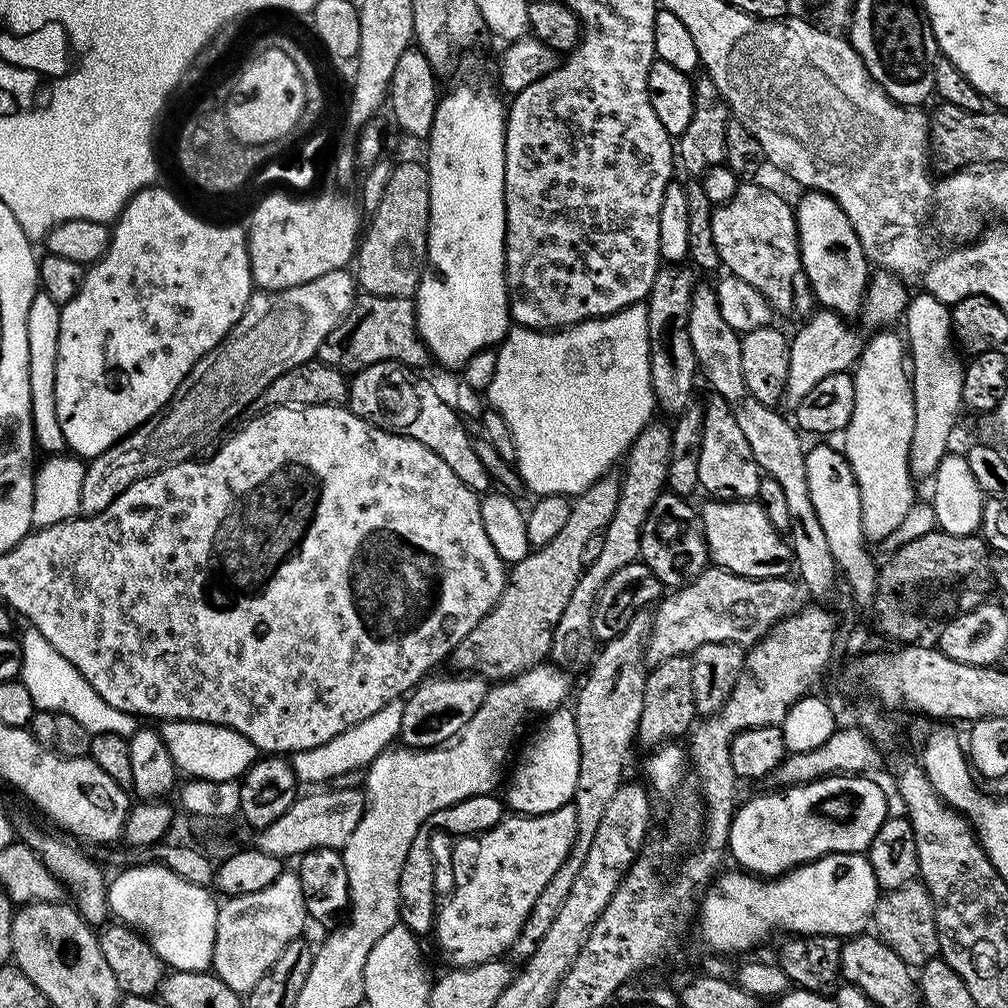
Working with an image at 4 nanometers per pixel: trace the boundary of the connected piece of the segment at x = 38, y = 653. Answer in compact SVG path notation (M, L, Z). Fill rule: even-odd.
M29 627L27 631L28 633L20 640L24 661L18 678L24 683L26 690L30 690L30 698L34 698L37 709L62 710L78 718L78 722L82 722L82 726L86 726L86 730L93 734L105 732L129 737L136 733L137 717L130 715L129 712L114 710L110 702L102 702L94 686L90 686L90 682L86 682L86 678L82 678L82 674L78 674L78 670L70 666L70 662L66 662L62 654L58 654L58 650L54 650L54 646L50 646L50 642L42 638L38 629Z

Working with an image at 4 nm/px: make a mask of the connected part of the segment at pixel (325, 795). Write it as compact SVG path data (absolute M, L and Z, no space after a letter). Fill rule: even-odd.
M359 787L356 788L336 788L333 792L312 790L309 791L312 792L309 796L297 795L296 801L290 806L290 810L286 810L286 814L282 814L282 818L270 822L270 826L255 833L255 848L281 858L299 858L304 853L319 848L343 850L350 834L354 834L354 826L358 826L358 822L364 817L366 796Z

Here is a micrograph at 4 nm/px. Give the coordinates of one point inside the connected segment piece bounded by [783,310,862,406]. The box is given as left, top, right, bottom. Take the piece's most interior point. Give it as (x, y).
(823, 345)

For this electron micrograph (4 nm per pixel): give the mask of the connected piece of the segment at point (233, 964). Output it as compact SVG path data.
M284 870L278 878L274 878L274 882L270 882L270 886L266 886L266 890L229 896L219 905L219 909L211 971L219 980L226 982L230 990L246 994L251 988L258 986L262 974L266 974L266 970L270 970L270 966L278 962L278 954L282 954L282 950L286 950L286 946L290 946L290 942L303 933L300 931L303 930L304 924L306 925L306 913L302 898L302 882L295 871Z

